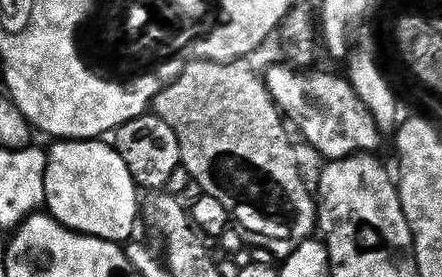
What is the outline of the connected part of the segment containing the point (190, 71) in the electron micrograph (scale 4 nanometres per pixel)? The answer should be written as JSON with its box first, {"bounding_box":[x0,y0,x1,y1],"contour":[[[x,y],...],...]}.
{"bounding_box":[151,60,318,242],"contour":[[[193,60],[186,65],[185,69],[180,71],[166,86],[161,89],[160,95],[153,99],[151,107],[152,113],[158,114],[163,120],[167,120],[167,124],[171,124],[171,132],[179,135],[179,152],[181,153],[181,166],[191,177],[197,181],[197,186],[201,194],[207,196],[215,196],[216,199],[223,204],[229,213],[230,219],[246,235],[260,234],[262,236],[271,236],[273,238],[282,239],[293,242],[298,236],[309,236],[309,234],[318,229],[317,225],[317,203],[314,195],[309,192],[306,185],[303,184],[302,177],[299,176],[298,161],[299,155],[293,147],[293,142],[289,139],[290,127],[287,125],[286,119],[283,117],[281,109],[275,104],[275,100],[269,94],[269,89],[265,86],[265,79],[260,73],[253,71],[252,61],[240,60],[237,62],[227,62],[225,64],[217,64],[209,61]]]}

